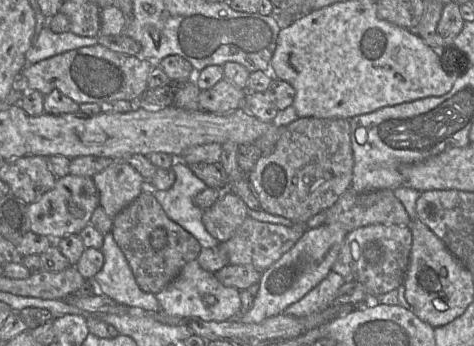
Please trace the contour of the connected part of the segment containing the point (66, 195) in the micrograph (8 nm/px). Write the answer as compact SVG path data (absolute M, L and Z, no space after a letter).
M68 174L57 178L53 189L27 205L30 231L54 241L70 234L79 234L90 224L91 216L99 205L99 193L92 177Z

